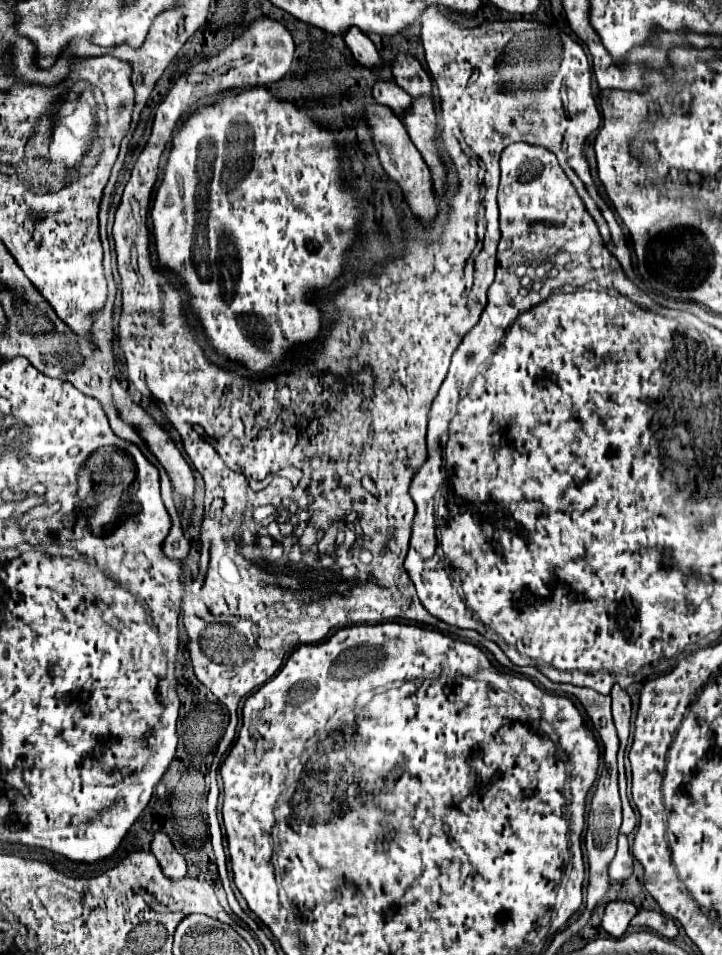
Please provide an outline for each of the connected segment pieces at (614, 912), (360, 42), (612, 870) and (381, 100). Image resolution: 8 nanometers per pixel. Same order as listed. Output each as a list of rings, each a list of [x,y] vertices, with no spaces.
[[[613,900],[605,906],[603,914],[603,930],[609,932],[611,936],[619,938],[625,934],[631,918],[637,914],[637,908],[631,902],[625,900]]]
[[[353,26],[351,30],[347,30],[347,32],[343,34],[343,40],[345,40],[347,48],[351,50],[353,58],[355,58],[359,64],[369,66],[369,68],[381,64],[375,44],[373,44],[373,42],[371,42],[371,40],[369,40],[361,30],[359,30],[359,28]]]
[[[619,834],[619,844],[617,844],[617,854],[611,860],[609,866],[609,874],[611,874],[611,882],[623,882],[631,876],[633,872],[633,858],[629,852],[629,842],[625,834]]]
[[[379,80],[375,82],[373,86],[373,98],[377,104],[385,104],[389,106],[395,114],[401,114],[403,110],[407,110],[407,106],[411,104],[411,96],[393,80],[385,82],[385,80]]]

